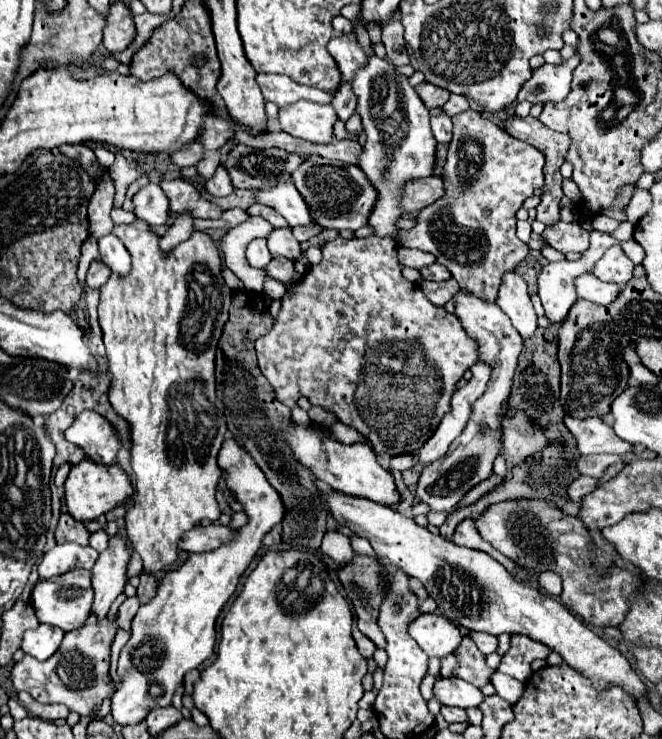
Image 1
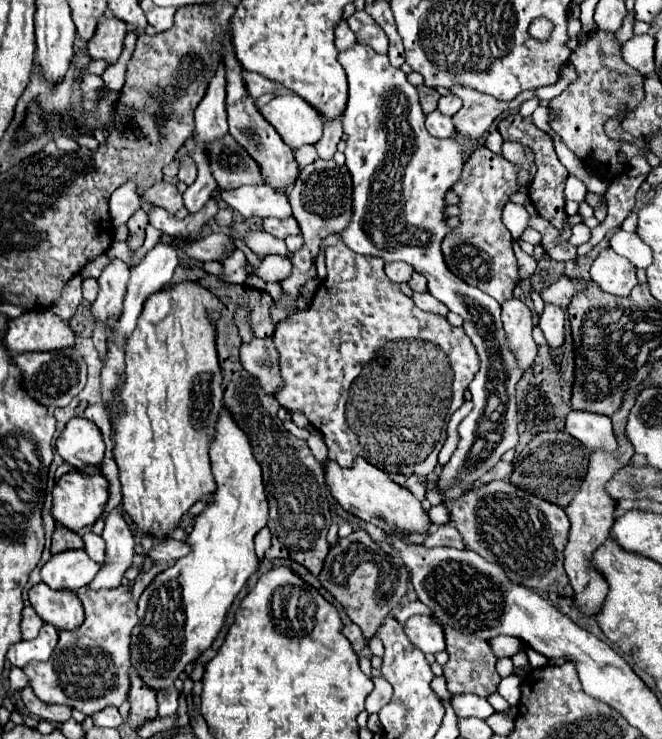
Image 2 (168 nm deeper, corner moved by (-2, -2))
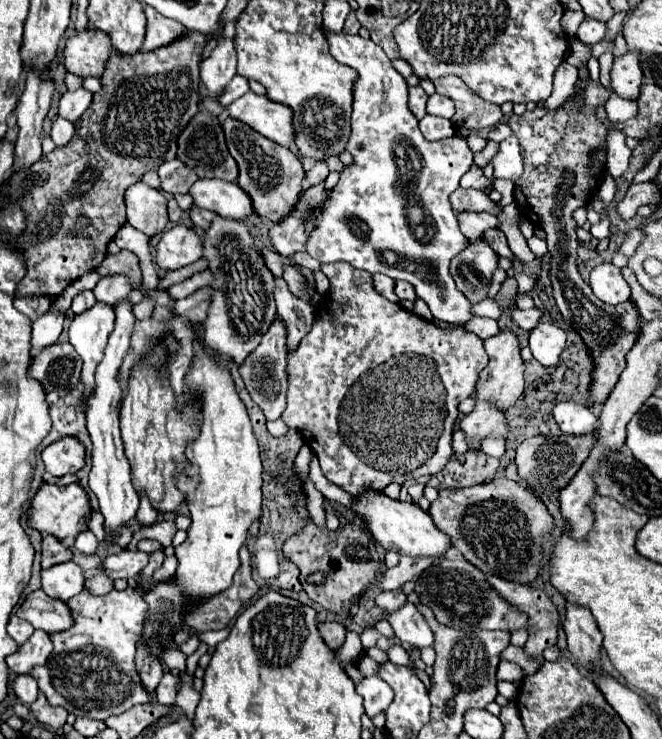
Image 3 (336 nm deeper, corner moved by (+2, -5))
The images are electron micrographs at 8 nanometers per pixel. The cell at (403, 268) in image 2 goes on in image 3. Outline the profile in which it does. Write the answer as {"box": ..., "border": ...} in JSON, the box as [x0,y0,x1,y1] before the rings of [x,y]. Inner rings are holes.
{"box":[374,275,398,303],"border":[[[374,275],[374,289],[376,289],[382,297],[386,297],[388,301],[398,303],[396,293],[392,291],[392,287],[394,287],[394,281],[392,281],[392,279],[388,279],[388,277],[384,277],[384,275]]]}

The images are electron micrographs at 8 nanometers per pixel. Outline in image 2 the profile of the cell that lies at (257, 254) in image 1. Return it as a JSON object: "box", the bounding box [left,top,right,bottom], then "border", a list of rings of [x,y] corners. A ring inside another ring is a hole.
{"box":[224,250,250,284],"border":[[[236,250],[232,256],[228,256],[224,260],[224,274],[226,274],[224,280],[232,282],[232,284],[244,284],[246,276],[248,276],[248,266],[250,264],[248,264],[244,252]]]}

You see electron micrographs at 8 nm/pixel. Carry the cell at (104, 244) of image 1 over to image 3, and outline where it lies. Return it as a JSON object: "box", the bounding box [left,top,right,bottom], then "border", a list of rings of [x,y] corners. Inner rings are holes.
{"box":[70,303,114,409],"border":[[[96,303],[92,309],[76,315],[70,323],[70,343],[76,349],[76,353],[82,357],[82,409],[88,409],[88,399],[92,397],[96,389],[94,373],[98,363],[104,357],[104,347],[108,343],[108,335],[114,327],[114,309],[104,303]]]}

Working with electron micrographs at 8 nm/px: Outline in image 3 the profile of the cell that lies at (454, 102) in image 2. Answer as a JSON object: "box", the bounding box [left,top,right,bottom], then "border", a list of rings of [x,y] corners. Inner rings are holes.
{"box":[426,95,454,119],"border":[[[430,95],[428,97],[428,103],[426,103],[426,111],[430,115],[438,115],[438,117],[446,117],[446,119],[452,119],[454,115],[454,107],[452,107],[452,101],[444,95]]]}

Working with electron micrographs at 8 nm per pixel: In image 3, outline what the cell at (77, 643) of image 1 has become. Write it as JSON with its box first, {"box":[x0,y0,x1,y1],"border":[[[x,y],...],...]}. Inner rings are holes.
{"box":[30,581,152,721],"border":[[[136,581],[134,587],[110,591],[100,597],[90,595],[84,589],[68,601],[74,625],[68,631],[50,635],[54,643],[54,661],[50,661],[50,669],[44,665],[34,667],[30,673],[50,705],[60,705],[76,717],[104,721],[138,703],[152,701],[152,695],[144,689],[134,665],[136,641],[142,637],[148,615],[148,603],[144,601],[144,591],[148,589],[148,583]]]}

